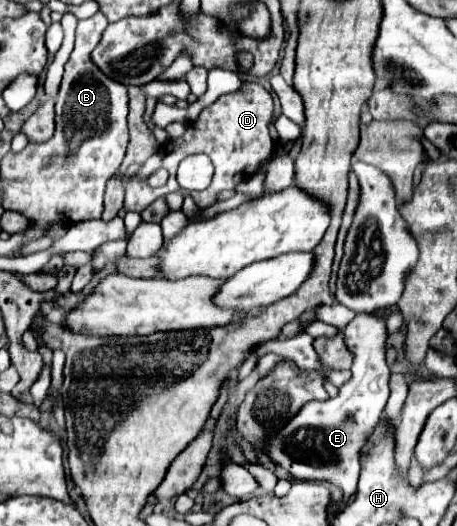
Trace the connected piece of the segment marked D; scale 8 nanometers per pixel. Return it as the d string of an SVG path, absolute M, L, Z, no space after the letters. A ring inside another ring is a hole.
M245 81L237 91L221 95L213 105L203 109L201 115L191 125L187 125L187 131L179 139L173 139L173 145L163 147L163 157L155 155L153 161L149 159L145 169L141 167L135 177L125 181L125 203L123 203L125 211L139 213L157 197L163 197L171 191L181 191L175 179L175 169L187 155L193 155L193 153L209 155L215 165L215 175L213 175L211 185L205 191L191 191L189 195L195 199L199 207L215 205L219 191L235 189L237 183L243 181L243 175L253 175L259 169L259 165L271 157L275 145L273 145L273 139L269 137L268 125L272 121L273 111L274 103L271 93L263 85L253 83L253 81ZM153 163L155 167L151 167ZM157 167L165 167L169 171L169 181L165 187L151 189L143 183L143 179L151 175Z

